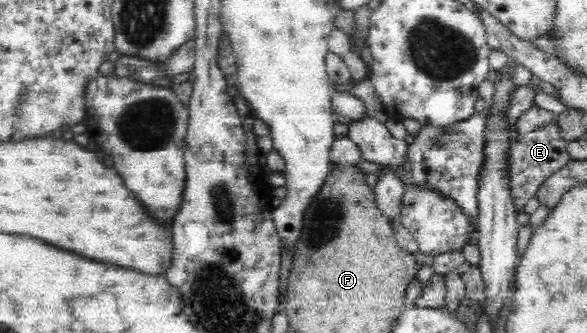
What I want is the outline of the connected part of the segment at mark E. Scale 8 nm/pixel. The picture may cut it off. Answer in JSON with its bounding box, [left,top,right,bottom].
[510,111,571,213]

